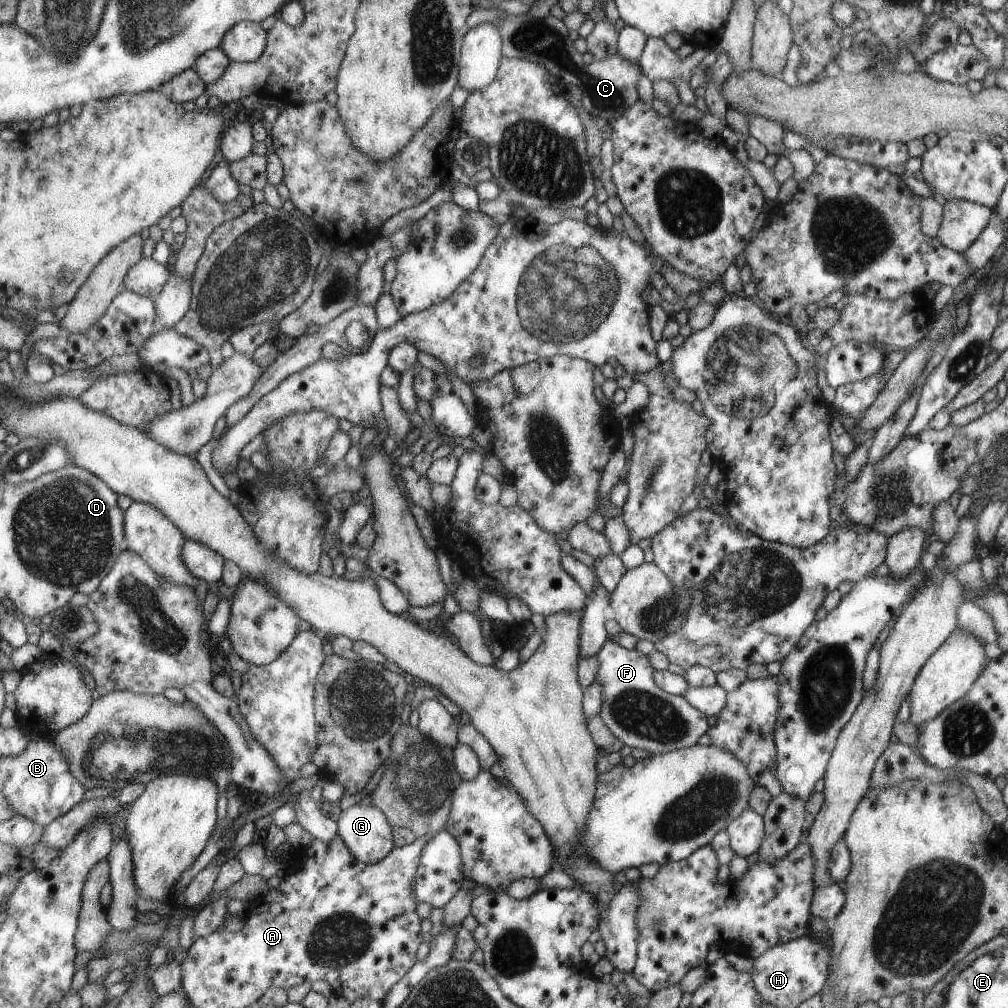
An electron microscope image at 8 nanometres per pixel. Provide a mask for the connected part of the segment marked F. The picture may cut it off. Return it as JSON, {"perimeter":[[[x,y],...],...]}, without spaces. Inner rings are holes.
{"perimeter":[[[607,638],[595,656],[598,667],[593,681],[599,683],[602,698],[598,715],[611,734],[625,746],[662,755],[689,748],[709,729],[705,713],[691,706],[683,695],[669,694],[654,682],[654,668],[646,654],[634,648],[624,649],[613,638]]]}

